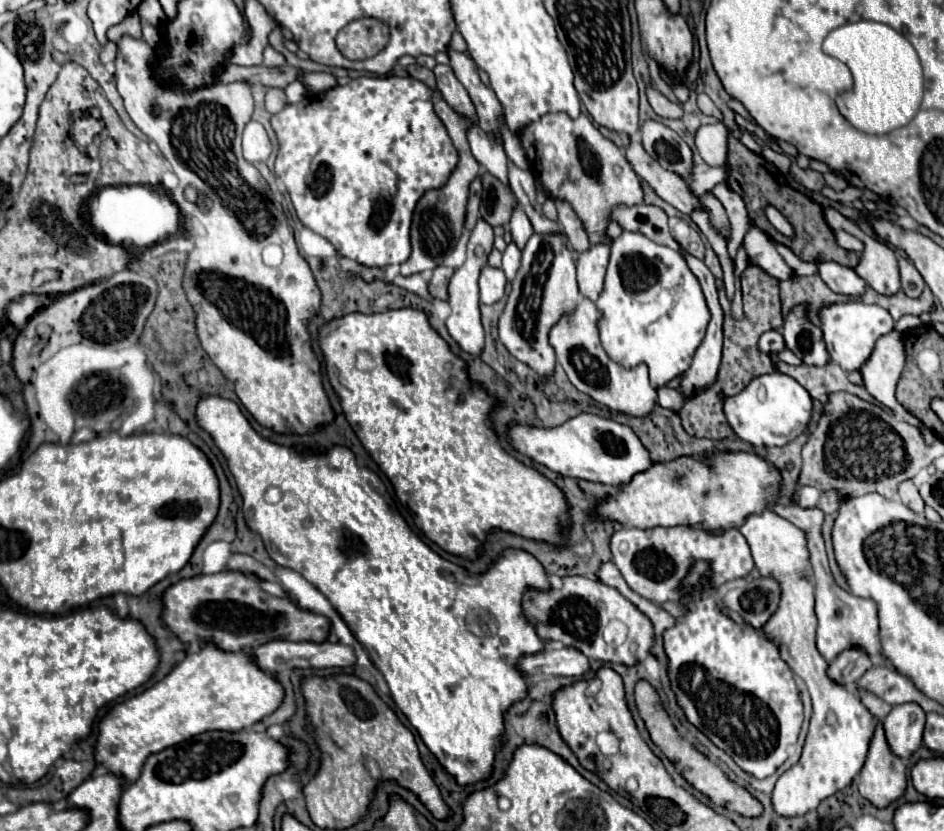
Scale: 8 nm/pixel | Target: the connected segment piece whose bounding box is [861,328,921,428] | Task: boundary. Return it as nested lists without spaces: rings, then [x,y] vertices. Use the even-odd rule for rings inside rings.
[[[895,328],[893,332],[877,340],[871,358],[861,368],[863,384],[877,402],[885,404],[893,414],[903,418],[907,424],[921,428],[921,422],[909,410],[905,410],[895,398],[895,386],[903,368],[905,368],[905,346],[901,344],[901,332]]]

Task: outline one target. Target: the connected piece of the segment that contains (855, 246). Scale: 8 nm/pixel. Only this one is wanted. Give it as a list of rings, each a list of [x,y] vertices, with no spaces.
[[[843,230],[835,232],[835,238],[837,238],[837,244],[841,244],[841,248],[845,248],[845,250],[863,252],[863,248],[865,248],[865,244],[859,238],[855,238],[855,236],[851,236],[851,234],[843,232]]]

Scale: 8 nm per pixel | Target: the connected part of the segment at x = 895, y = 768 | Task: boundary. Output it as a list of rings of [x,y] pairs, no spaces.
[[[877,722],[865,766],[859,774],[859,794],[875,808],[887,808],[895,800],[903,798],[905,790],[907,768],[903,760],[891,752],[883,734],[883,726]]]

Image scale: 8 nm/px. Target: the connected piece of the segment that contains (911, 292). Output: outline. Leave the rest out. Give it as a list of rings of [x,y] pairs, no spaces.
[[[899,258],[899,272],[901,272],[901,288],[903,288],[903,292],[909,298],[917,298],[925,288],[925,282],[923,282],[921,274],[917,272],[917,268],[907,258]]]

